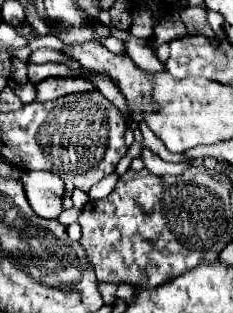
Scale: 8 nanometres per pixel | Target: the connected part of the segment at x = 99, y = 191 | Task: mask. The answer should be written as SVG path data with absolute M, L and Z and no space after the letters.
M111 174L107 178L103 178L99 184L95 184L91 188L91 200L97 200L97 198L105 198L117 184L117 174Z

